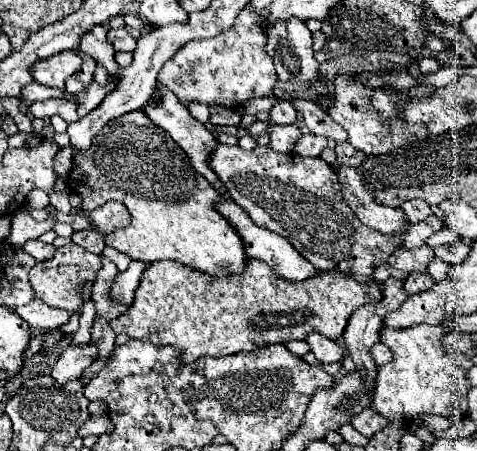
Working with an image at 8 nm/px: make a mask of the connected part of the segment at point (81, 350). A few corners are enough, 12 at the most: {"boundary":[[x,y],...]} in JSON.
{"boundary":[[91,345],[67,347],[53,365],[55,383],[79,379],[93,363]]}

